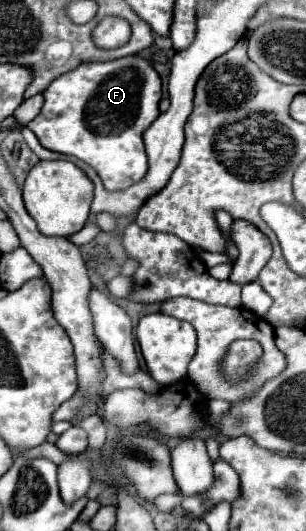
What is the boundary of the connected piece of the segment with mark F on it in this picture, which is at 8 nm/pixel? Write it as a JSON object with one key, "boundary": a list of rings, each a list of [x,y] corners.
{"boundary":[[[125,56],[111,62],[85,62],[75,70],[59,76],[51,82],[51,86],[43,92],[43,108],[41,112],[27,124],[29,130],[35,132],[41,146],[53,152],[71,154],[87,164],[91,164],[103,180],[105,190],[117,192],[137,184],[147,172],[147,154],[143,144],[143,132],[155,122],[159,116],[159,100],[161,100],[161,78],[153,70],[151,62],[139,56]]]}

